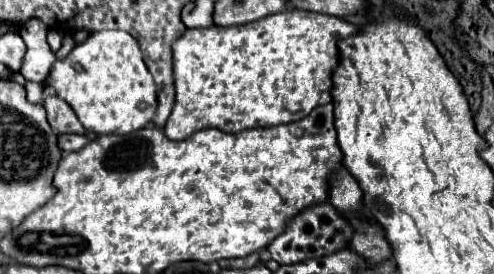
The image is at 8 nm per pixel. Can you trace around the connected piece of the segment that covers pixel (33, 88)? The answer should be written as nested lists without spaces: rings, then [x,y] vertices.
[[[27,83],[27,87],[25,87],[25,91],[27,91],[27,99],[29,99],[29,103],[39,103],[39,105],[43,105],[43,89],[45,89],[45,85],[43,83]]]

